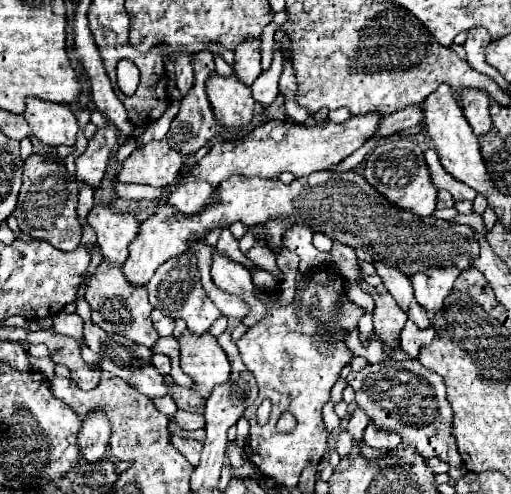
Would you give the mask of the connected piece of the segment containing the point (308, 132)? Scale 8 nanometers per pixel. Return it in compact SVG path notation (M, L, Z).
M376 112L350 116L342 124L322 122L314 126L292 124L292 122L276 122L270 120L252 132L244 134L238 140L216 142L212 150L198 162L196 168L190 170L192 176L208 180L212 186L228 180L230 176L260 176L260 178L278 178L282 172L292 172L298 176L308 176L318 170L328 170L330 166L340 164L344 158L354 154L368 138L378 132L382 116Z

